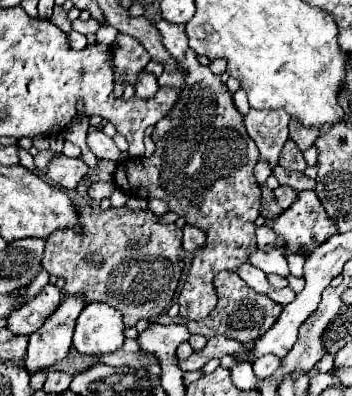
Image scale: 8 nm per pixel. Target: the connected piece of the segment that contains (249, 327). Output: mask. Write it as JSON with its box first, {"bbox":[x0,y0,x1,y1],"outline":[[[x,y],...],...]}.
{"bbox":[157,270,283,344],"outline":[[[227,270],[225,272],[219,272],[215,276],[215,290],[217,290],[219,302],[217,302],[215,310],[207,318],[203,318],[199,322],[191,322],[191,320],[183,320],[183,316],[171,318],[167,314],[161,314],[157,318],[157,322],[159,324],[181,322],[181,324],[185,324],[189,328],[191,334],[203,334],[205,338],[211,338],[211,336],[227,336],[227,338],[233,338],[237,342],[247,344],[247,342],[253,342],[253,340],[261,338],[275,324],[275,320],[279,318],[279,314],[283,310],[283,306],[277,304],[277,302],[273,302],[269,296],[251,290],[235,272],[227,272]]]}

